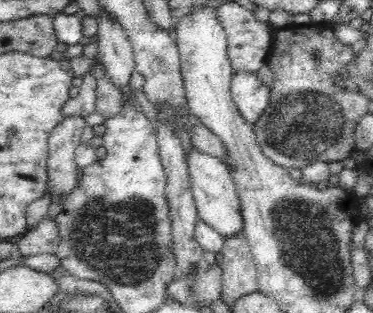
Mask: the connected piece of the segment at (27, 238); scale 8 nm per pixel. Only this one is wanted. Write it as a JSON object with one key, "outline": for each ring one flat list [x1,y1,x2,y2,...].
{"outline":[[45,215,39,219,35,225,27,225,27,228,20,234,17,248,19,255,39,255,40,253,50,253,56,255,61,243,61,235,56,217]]}

